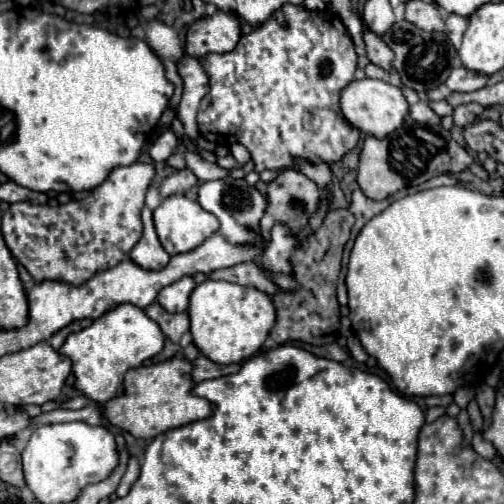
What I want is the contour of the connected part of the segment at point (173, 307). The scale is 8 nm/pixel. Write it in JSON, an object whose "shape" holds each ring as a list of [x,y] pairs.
{"shape":[[[185,276],[175,284],[169,284],[167,288],[163,288],[157,296],[157,302],[167,312],[185,312],[189,306],[189,294],[193,288],[195,288],[195,280],[191,276]]]}

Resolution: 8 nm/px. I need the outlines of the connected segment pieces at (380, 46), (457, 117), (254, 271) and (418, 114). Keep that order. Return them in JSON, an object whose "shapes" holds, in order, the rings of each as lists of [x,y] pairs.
{"shapes":[[[[365,30],[363,32],[363,42],[365,42],[365,50],[367,50],[367,58],[381,66],[383,70],[389,70],[391,68],[391,62],[393,62],[393,52],[391,48],[387,48],[387,44],[383,42],[383,38],[371,30]]],[[[471,102],[471,104],[461,104],[461,106],[457,106],[457,108],[453,110],[453,120],[455,120],[455,124],[457,124],[459,128],[463,128],[465,124],[477,120],[483,110],[485,110],[483,106],[473,104],[473,102]]],[[[245,262],[245,264],[231,266],[231,268],[215,270],[215,272],[211,272],[211,278],[235,282],[241,286],[251,286],[251,288],[257,288],[257,290],[269,294],[269,296],[275,296],[275,292],[279,292],[279,286],[255,262]]],[[[417,102],[409,108],[409,116],[419,122],[419,124],[439,124],[441,118],[425,104],[425,102]]]]}

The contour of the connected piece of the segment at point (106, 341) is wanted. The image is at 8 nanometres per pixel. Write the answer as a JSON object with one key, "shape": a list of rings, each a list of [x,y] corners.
{"shape":[[[119,304],[107,310],[101,318],[93,320],[89,328],[67,336],[65,344],[59,348],[59,354],[67,356],[73,362],[75,390],[85,394],[89,400],[101,404],[115,398],[121,390],[123,374],[129,368],[137,368],[147,358],[159,354],[163,342],[163,332],[141,308],[133,304]]]}

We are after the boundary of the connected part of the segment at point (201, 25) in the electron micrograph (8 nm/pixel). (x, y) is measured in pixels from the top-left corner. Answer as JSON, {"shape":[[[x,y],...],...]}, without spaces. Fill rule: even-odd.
{"shape":[[[217,10],[213,16],[199,18],[187,30],[185,52],[201,58],[207,52],[231,52],[241,38],[241,20],[233,12]]]}

